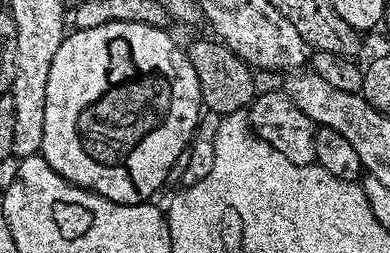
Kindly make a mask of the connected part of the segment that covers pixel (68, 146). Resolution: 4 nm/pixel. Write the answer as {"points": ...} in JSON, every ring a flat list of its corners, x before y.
{"points":[[111,22,89,30,73,29,65,37,52,58,46,84,44,135,39,153,47,162,50,170,55,170,60,177,68,182,82,186,86,190,92,190,95,194,101,194,111,202,127,206,149,201,153,197,151,194,158,193,160,185,164,181,169,181,169,174,174,162,184,150,189,149,190,143,193,141,197,126,201,121,202,103,198,76,194,72,192,61,188,59,182,46,180,50,179,44,167,34,168,32,167,29,158,26]]}

